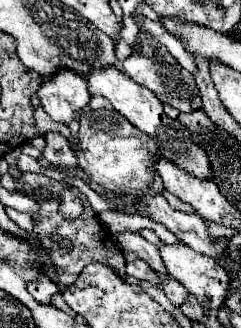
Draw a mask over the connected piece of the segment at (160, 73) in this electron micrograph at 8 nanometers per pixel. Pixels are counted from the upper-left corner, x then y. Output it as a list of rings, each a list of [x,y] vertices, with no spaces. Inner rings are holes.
[[[140,30],[138,34],[138,42],[142,46],[142,52],[132,52],[126,60],[124,60],[124,72],[134,80],[138,82],[140,86],[152,90],[160,102],[164,104],[170,104],[174,106],[178,112],[192,112],[192,110],[200,110],[202,108],[202,100],[200,100],[200,94],[196,90],[196,82],[194,82],[194,76],[184,70],[176,58],[148,32]],[[144,48],[146,48],[146,54],[144,54]]]

